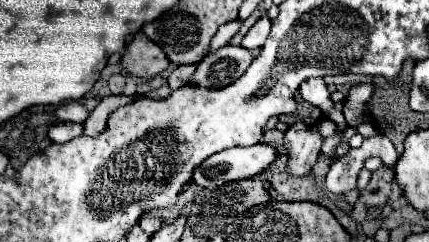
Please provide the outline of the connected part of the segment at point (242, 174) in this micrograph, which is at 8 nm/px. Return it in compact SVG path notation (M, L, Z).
M266 143L252 147L230 147L214 153L204 165L194 169L192 181L200 187L216 189L230 181L248 179L262 173L276 159L276 149Z

